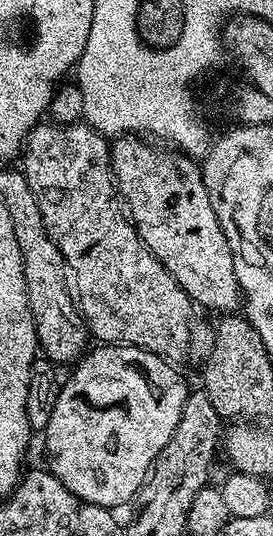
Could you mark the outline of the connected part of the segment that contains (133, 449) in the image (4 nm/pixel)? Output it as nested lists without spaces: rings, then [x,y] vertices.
[[[99,343],[94,347],[95,350],[92,348],[72,368],[76,369],[71,378],[62,382],[53,416],[42,434],[43,445],[47,448],[45,465],[85,503],[115,511],[126,501],[134,502],[144,488],[160,451],[173,439],[173,431],[177,431],[177,419],[181,419],[181,407],[185,407],[189,386],[172,362],[141,347],[114,343]]]

